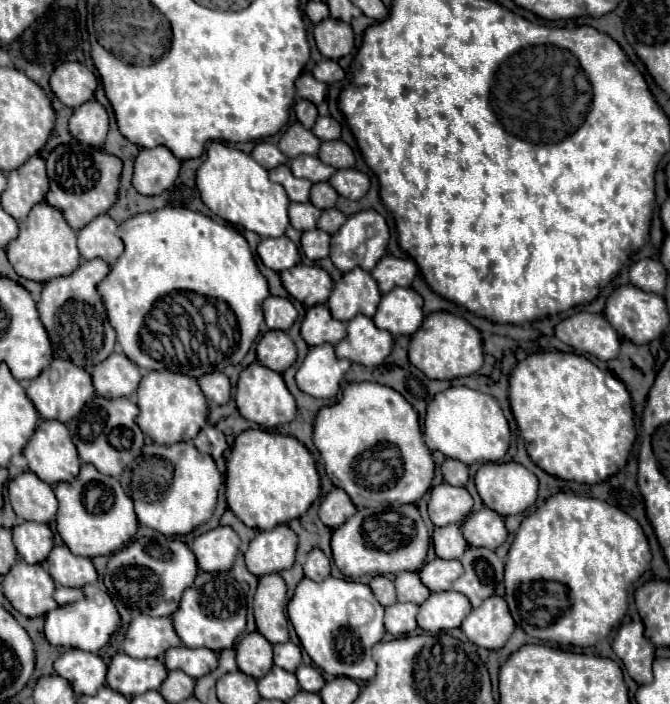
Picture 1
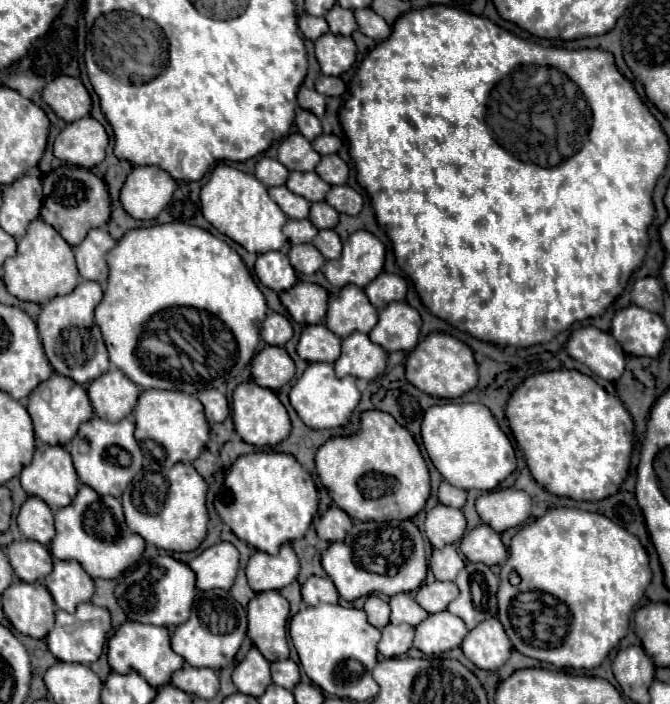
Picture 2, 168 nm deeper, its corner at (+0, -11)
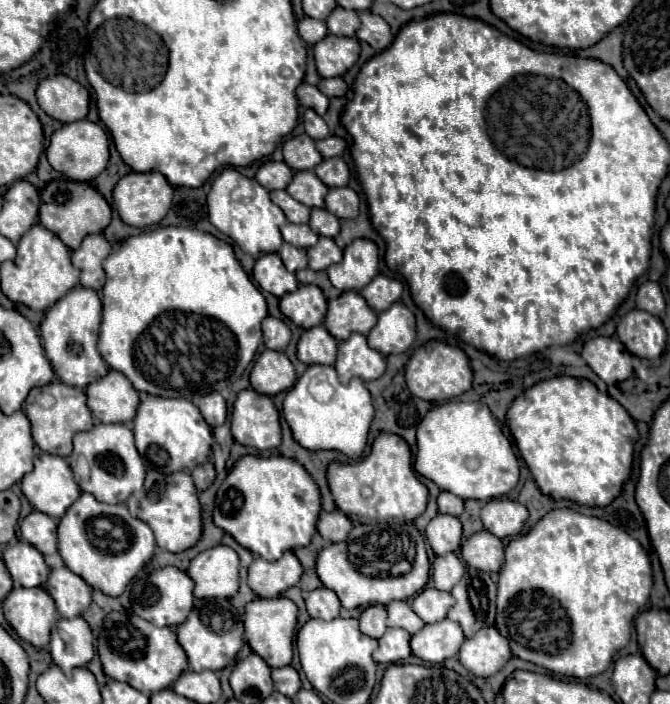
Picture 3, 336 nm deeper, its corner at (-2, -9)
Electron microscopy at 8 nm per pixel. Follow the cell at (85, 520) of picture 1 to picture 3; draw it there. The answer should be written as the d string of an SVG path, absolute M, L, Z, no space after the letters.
M83 492L79 500L59 520L59 554L65 566L79 574L93 590L107 596L121 596L127 584L155 556L155 538L151 528L129 514L125 504L101 504L93 494Z

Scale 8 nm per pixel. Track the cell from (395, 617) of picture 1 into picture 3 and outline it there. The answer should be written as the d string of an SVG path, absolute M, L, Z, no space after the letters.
M387 630L383 638L379 638L379 648L373 652L373 660L377 664L401 664L411 656L409 634L405 630Z

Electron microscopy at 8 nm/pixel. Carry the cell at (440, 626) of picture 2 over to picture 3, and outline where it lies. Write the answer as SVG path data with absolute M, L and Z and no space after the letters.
M443 620L423 626L419 634L411 636L411 652L429 664L441 664L447 658L457 656L459 646L463 644L463 630L457 622Z

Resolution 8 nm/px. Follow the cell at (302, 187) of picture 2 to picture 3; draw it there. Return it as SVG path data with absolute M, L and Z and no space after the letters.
M297 172L287 192L301 204L309 208L323 208L329 188L313 172Z

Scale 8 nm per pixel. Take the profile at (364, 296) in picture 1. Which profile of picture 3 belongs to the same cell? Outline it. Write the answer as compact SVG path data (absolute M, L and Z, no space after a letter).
M343 292L329 302L325 328L335 340L347 340L351 332L367 334L377 322L377 314L357 292Z

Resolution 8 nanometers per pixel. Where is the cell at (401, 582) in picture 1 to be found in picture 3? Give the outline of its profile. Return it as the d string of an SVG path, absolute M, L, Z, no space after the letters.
M391 602L387 604L387 626L403 628L409 634L417 634L425 626L425 622L411 610L407 602Z

